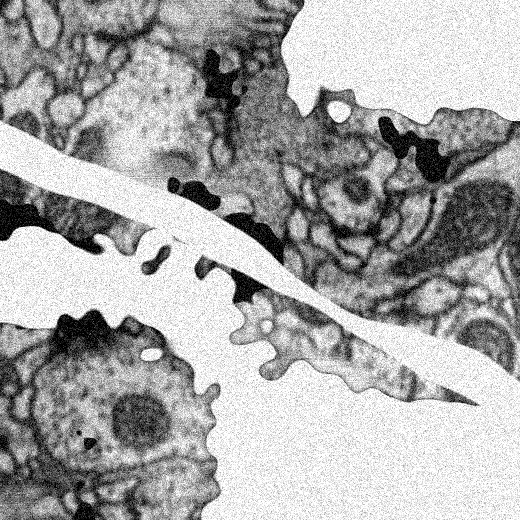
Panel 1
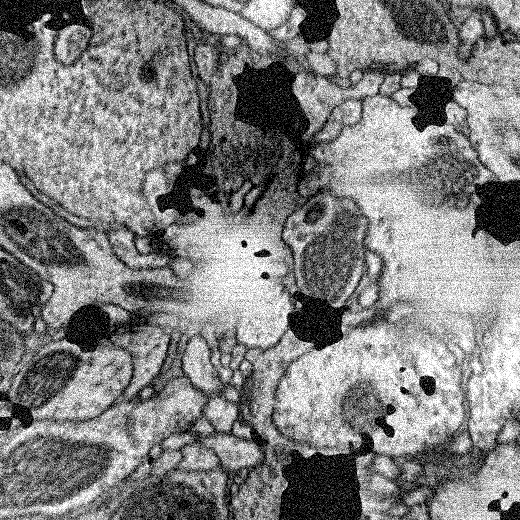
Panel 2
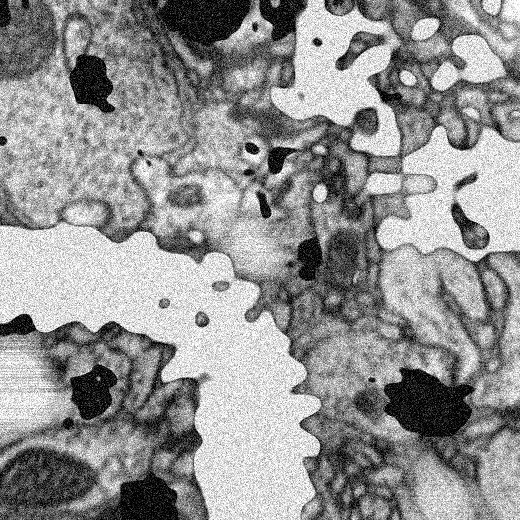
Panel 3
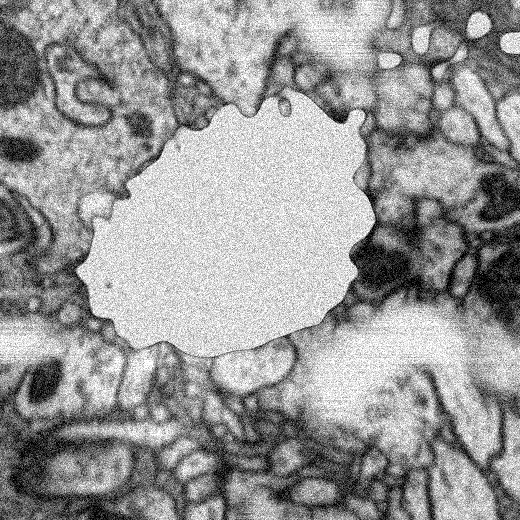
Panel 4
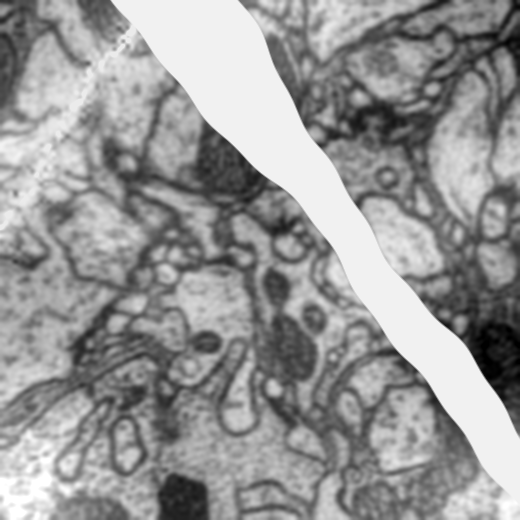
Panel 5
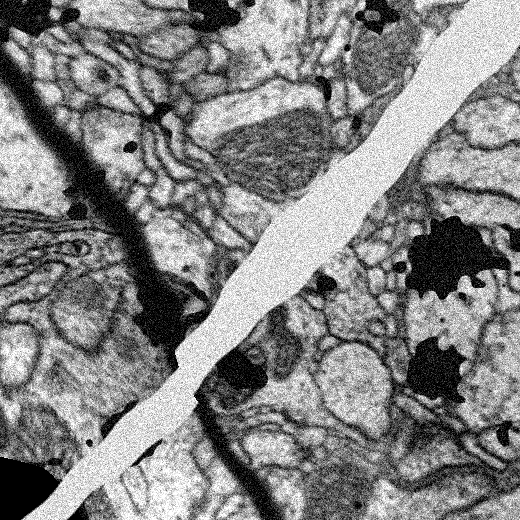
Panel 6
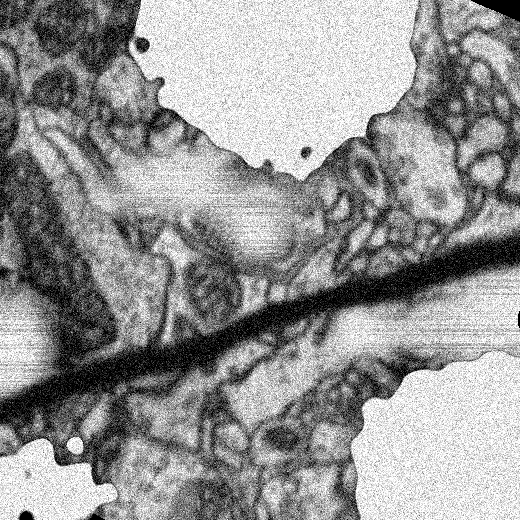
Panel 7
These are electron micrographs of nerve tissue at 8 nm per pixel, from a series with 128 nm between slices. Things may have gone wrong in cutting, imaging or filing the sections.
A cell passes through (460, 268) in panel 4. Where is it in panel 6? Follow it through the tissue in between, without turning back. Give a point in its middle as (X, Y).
(336, 91)

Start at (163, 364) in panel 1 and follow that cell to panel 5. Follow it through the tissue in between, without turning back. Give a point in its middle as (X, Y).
(391, 68)

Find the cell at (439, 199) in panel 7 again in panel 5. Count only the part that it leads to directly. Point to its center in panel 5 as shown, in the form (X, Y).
(460, 148)

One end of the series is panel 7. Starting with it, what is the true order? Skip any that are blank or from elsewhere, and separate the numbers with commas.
7, 6, 5, 4, 3, 2, 1

